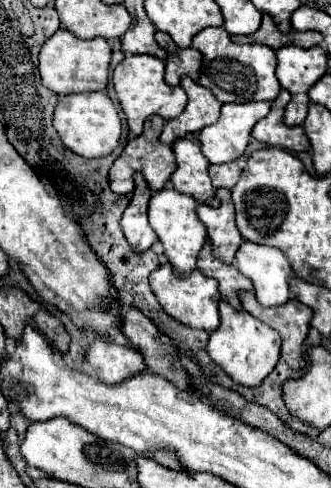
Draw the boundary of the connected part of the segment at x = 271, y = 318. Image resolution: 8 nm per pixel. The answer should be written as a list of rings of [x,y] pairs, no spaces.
[[[241,291],[239,299],[241,299],[245,311],[249,311],[253,317],[257,317],[265,325],[273,327],[275,331],[279,331],[279,335],[283,339],[281,357],[287,361],[287,365],[291,369],[303,369],[305,359],[303,359],[301,345],[307,337],[309,323],[313,317],[311,309],[297,299],[291,299],[281,307],[269,307],[267,309],[267,307],[261,307],[257,303],[253,293],[247,293],[247,291]]]

